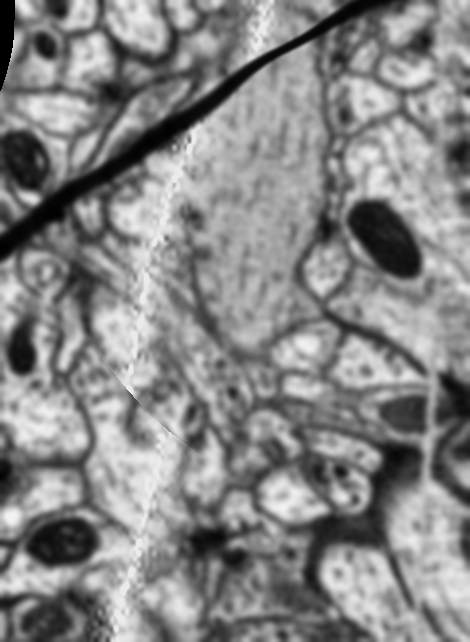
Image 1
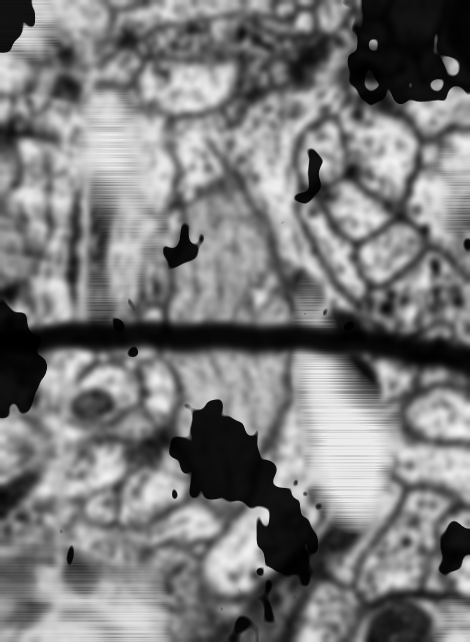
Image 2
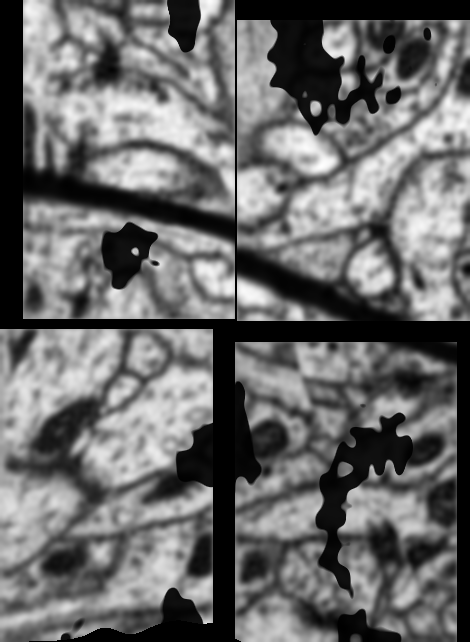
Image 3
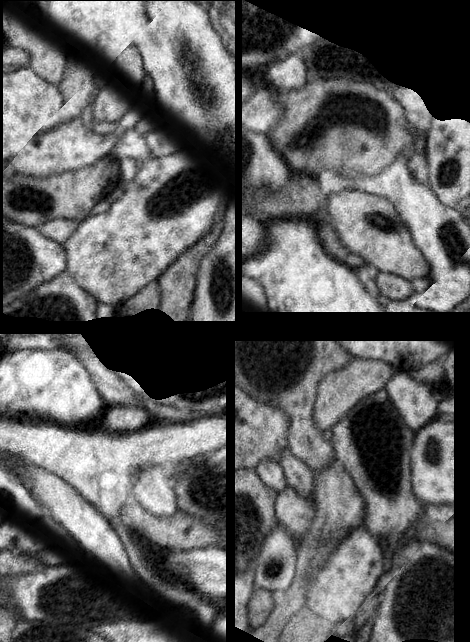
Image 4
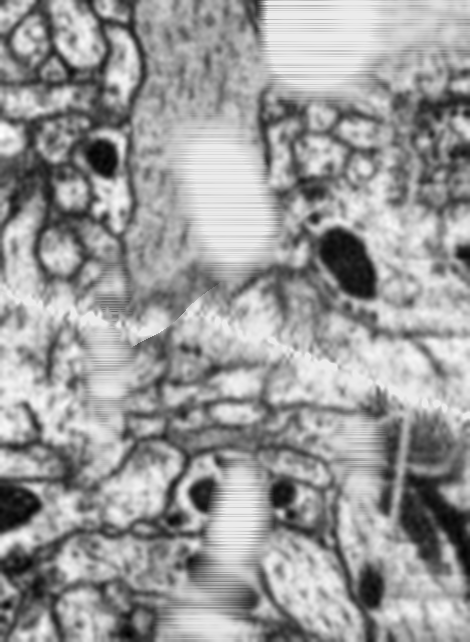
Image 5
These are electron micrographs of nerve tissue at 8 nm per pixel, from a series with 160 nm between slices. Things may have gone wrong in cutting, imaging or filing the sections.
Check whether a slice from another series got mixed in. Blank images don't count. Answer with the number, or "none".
4

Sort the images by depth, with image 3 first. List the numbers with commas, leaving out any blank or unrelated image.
3, 5, 1, 2

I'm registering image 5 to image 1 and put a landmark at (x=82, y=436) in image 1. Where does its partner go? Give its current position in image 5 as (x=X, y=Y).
(x=31, y=410)

